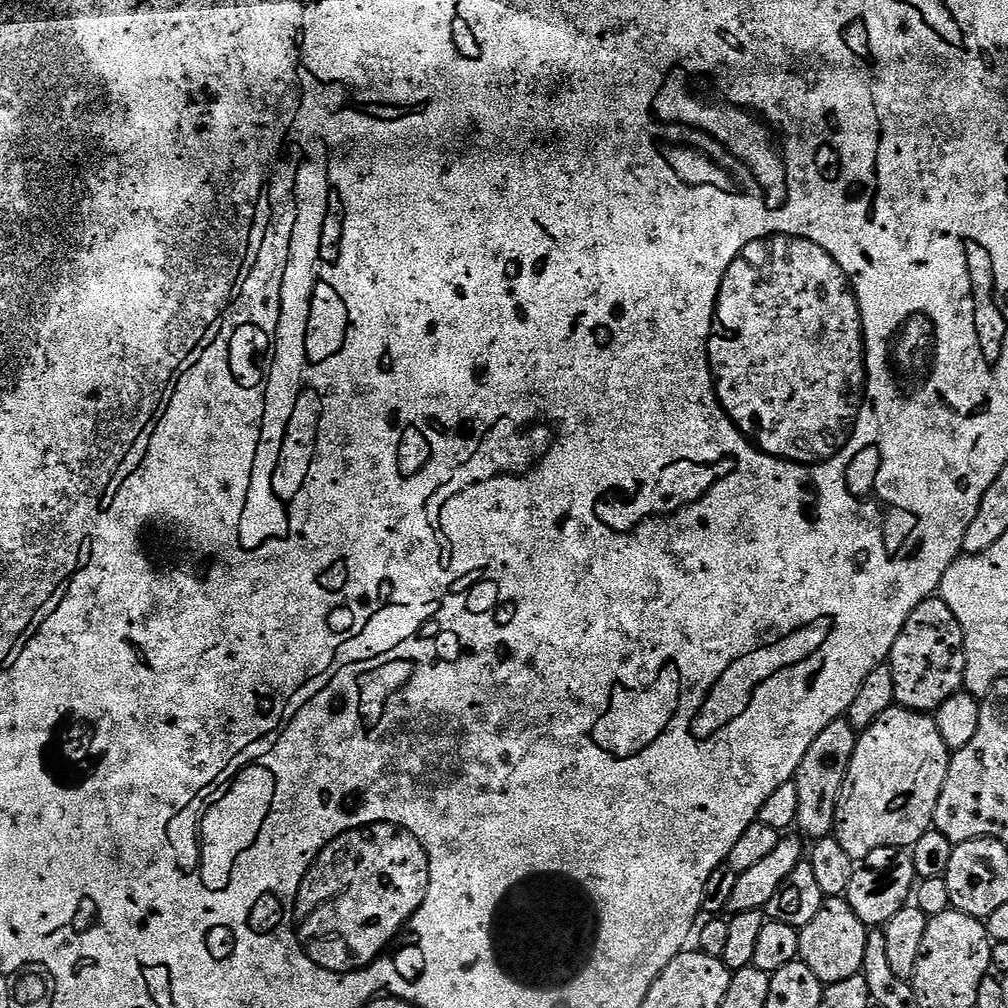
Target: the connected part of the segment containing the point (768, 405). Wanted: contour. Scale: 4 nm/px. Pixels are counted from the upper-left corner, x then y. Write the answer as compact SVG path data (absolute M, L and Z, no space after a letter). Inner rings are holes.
M767 236L764 240L750 242L726 270L716 299L716 318L712 326L712 337L708 339L708 365L712 367L716 396L720 400L720 405L724 407L724 413L736 423L737 428L745 436L755 441L761 451L770 453L771 456L779 456L782 460L794 460L797 464L810 465L826 461L831 456L837 456L850 439L854 421L857 416L861 415L862 405L866 400L864 340L858 340L858 342L848 340L854 334L854 326L860 325L860 322L852 320L854 318L852 304L855 300L850 300L850 298L856 298L856 296L852 293L851 284L848 283L848 275L840 269L838 262L834 262L832 255L826 250L822 250L822 246L809 240L803 240L801 236ZM840 338L844 342L844 350L842 350L844 354L838 356L840 350L828 350L828 352L824 350L822 344L828 342L828 346L834 346L834 342L838 344Z

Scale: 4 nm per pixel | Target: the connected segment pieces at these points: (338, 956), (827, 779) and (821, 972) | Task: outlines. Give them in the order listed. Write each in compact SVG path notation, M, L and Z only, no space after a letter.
M367 824L364 828L352 828L349 832L343 832L325 846L316 856L304 881L308 884L308 908L312 908L312 924L308 924L308 945L304 952L319 968L331 972L357 972L359 968L367 968L384 955L389 945L404 931L410 917L422 906L426 890L430 886L430 862L426 858L426 850L422 850L422 842L418 842L418 838L414 838L414 834L405 828L400 828L397 824Z
M841 718L830 722L830 726L826 726L826 730L822 730L822 734L818 734L818 738L814 738L810 750L806 750L806 758L802 758L802 762L798 766L794 777L794 783L798 790L798 814L795 827L801 828L809 836L809 841L815 842L824 839L825 836L833 835L836 827L838 798L842 790L842 782L846 778L846 770L850 766L850 758L856 749L857 739L857 729L853 728L847 719Z
M829 896L818 910L818 914L814 914L814 918L810 918L810 922L806 922L806 926L799 929L798 958L803 964L810 966L810 970L814 970L823 985L846 982L846 978L861 975L869 931L869 925L860 921L854 910L850 910L844 896Z

